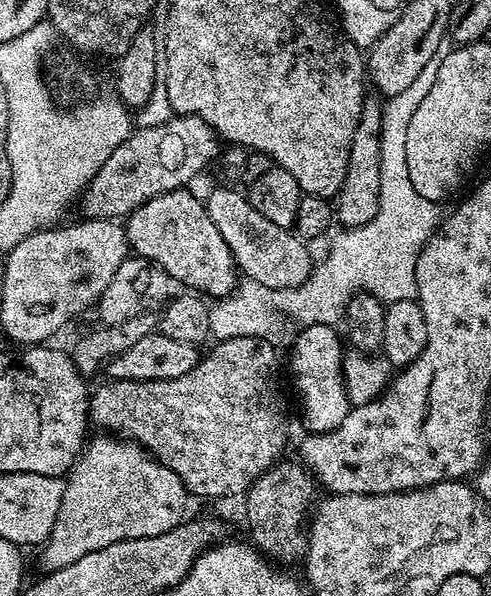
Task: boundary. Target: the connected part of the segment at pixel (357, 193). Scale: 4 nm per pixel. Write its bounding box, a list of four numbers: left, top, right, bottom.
[336,96,384,228]

